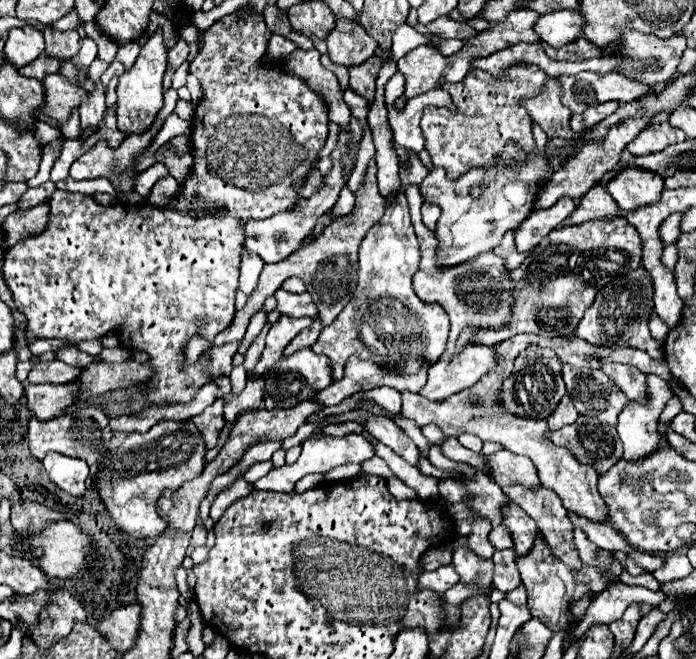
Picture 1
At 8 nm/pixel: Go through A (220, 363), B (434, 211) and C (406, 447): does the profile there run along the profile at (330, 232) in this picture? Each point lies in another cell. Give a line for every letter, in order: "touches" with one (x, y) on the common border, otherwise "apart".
A: touches (221, 344)
B: apart
C: apart

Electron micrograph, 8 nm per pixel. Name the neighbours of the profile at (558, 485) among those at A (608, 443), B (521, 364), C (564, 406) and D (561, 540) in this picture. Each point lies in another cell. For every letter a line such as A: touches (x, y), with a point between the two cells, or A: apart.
A: touches (572, 454)
B: touches (514, 412)
C: touches (547, 424)
D: touches (556, 495)

